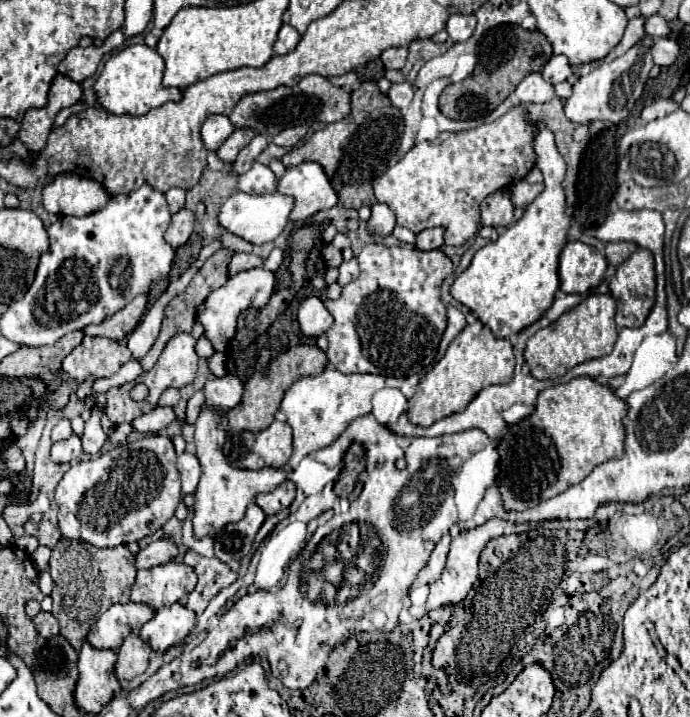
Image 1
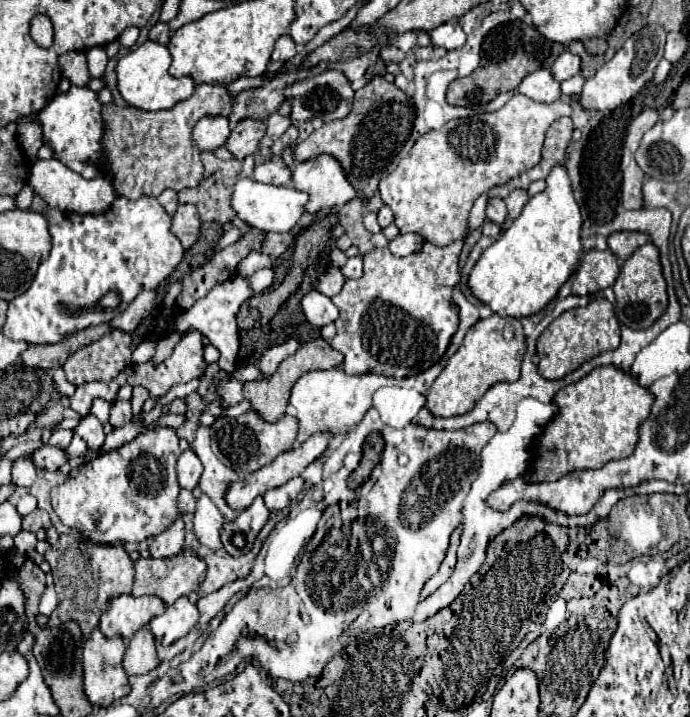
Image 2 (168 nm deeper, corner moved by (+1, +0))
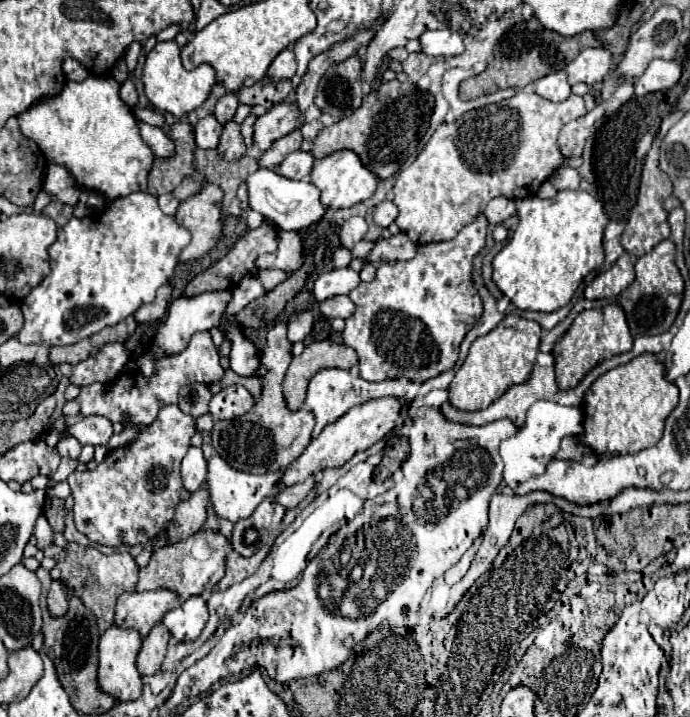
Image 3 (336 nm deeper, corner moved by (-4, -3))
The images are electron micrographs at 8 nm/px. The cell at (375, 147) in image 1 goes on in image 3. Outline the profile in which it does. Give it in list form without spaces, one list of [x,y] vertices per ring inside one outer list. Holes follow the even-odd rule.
[[[396,79],[382,83],[376,91],[370,91],[362,99],[362,107],[350,117],[344,117],[318,133],[312,145],[312,155],[326,157],[340,149],[352,149],[370,171],[374,171],[380,179],[388,179],[402,167],[404,159],[416,151],[420,137],[430,125],[432,109],[434,97],[428,91],[420,91],[414,83],[400,83]]]

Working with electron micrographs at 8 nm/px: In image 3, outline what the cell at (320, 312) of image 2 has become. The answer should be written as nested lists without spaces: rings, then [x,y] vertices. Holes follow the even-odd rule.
[[[336,295],[336,297],[330,297],[326,299],[322,305],[320,305],[320,311],[324,313],[326,319],[334,319],[334,317],[350,317],[354,313],[354,303],[350,301],[348,295]]]

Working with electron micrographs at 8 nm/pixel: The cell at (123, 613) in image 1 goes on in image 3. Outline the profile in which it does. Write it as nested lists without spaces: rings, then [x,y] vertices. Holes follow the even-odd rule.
[[[156,589],[144,593],[122,593],[116,603],[116,625],[132,627],[140,635],[148,635],[150,629],[162,621],[162,617],[178,607],[178,595],[170,589]]]

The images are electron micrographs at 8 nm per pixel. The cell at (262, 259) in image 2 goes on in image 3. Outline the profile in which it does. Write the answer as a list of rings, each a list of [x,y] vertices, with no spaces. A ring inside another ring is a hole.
[[[282,231],[278,237],[278,249],[274,253],[264,253],[258,257],[256,265],[260,269],[282,269],[286,273],[296,271],[302,265],[302,237],[298,231]]]

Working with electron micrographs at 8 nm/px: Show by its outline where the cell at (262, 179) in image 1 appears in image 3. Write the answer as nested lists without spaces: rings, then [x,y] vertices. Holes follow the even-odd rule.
[[[294,151],[274,171],[288,179],[308,179],[312,171],[312,163],[314,163],[314,155],[310,151]]]

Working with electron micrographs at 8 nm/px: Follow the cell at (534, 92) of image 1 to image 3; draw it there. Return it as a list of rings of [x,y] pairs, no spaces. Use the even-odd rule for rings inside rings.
[[[556,71],[546,77],[540,77],[534,83],[534,91],[548,101],[564,101],[570,95],[570,83],[564,71]]]

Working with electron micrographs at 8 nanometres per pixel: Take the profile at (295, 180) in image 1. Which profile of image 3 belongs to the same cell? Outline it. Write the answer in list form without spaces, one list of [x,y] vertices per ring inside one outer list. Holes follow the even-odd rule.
[[[342,149],[328,157],[316,159],[314,169],[310,173],[310,181],[322,191],[322,197],[320,197],[322,205],[332,207],[332,209],[344,209],[344,207],[352,207],[360,201],[370,199],[380,183],[380,177],[374,177],[374,173],[370,173],[366,165],[362,165],[360,157],[354,151]]]

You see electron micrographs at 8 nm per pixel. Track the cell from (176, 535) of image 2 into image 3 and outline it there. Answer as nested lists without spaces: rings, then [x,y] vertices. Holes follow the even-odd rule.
[[[206,485],[192,493],[188,501],[180,501],[174,519],[168,523],[168,543],[178,543],[202,527],[202,519],[206,519],[206,511],[210,505],[210,493]]]

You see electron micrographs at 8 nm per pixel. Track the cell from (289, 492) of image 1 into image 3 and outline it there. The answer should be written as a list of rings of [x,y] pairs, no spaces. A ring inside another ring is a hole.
[[[308,477],[304,483],[298,483],[298,485],[282,487],[280,493],[276,495],[276,501],[286,509],[294,509],[312,491],[312,487],[314,487],[314,477]]]

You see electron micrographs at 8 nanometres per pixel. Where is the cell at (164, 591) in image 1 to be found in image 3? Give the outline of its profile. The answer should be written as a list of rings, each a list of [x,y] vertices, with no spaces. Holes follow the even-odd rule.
[[[198,531],[190,535],[186,541],[158,547],[152,553],[152,561],[140,569],[138,591],[170,589],[176,591],[180,603],[184,603],[188,597],[200,595],[204,589],[212,589],[224,577],[226,555],[230,551],[232,551],[230,541],[218,531]]]

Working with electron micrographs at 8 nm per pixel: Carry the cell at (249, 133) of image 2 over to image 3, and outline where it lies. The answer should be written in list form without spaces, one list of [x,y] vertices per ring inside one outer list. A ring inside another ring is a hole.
[[[282,101],[258,117],[254,127],[254,143],[266,151],[276,139],[288,135],[304,123],[304,117],[294,101]]]

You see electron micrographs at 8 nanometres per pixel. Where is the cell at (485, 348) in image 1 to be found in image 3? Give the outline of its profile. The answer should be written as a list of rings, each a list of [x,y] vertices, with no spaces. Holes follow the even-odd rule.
[[[506,315],[494,331],[484,337],[478,337],[472,343],[464,365],[456,371],[456,377],[450,385],[450,403],[464,411],[486,409],[512,385],[524,383],[536,363],[540,335],[542,327],[536,321],[528,321],[518,315]]]

